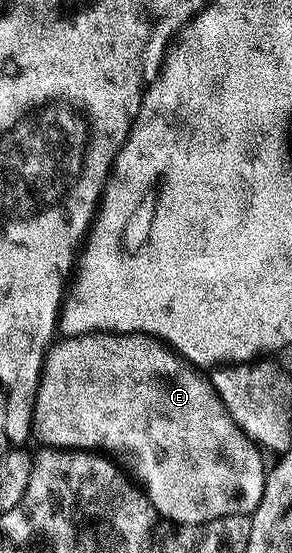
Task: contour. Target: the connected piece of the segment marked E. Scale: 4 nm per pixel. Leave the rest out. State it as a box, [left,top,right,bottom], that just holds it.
[33,332,268,524]

